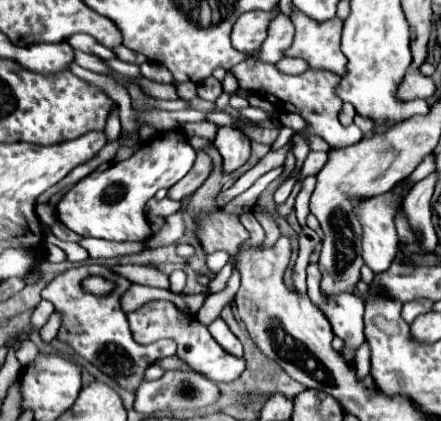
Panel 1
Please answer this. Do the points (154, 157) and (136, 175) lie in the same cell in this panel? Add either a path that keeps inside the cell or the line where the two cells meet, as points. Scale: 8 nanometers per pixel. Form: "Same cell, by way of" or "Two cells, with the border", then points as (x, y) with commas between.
Same cell, by way of (145, 167)

